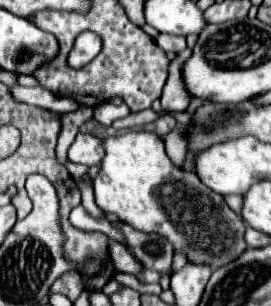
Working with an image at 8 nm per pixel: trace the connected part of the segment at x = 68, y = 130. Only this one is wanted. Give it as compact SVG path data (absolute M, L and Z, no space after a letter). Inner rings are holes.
M80 106L76 112L70 112L70 114L60 114L60 124L62 124L62 130L60 130L60 136L58 136L58 146L56 146L56 156L58 156L58 162L66 164L66 152L70 148L70 144L74 142L80 126L92 118L92 108L86 108L86 106Z

